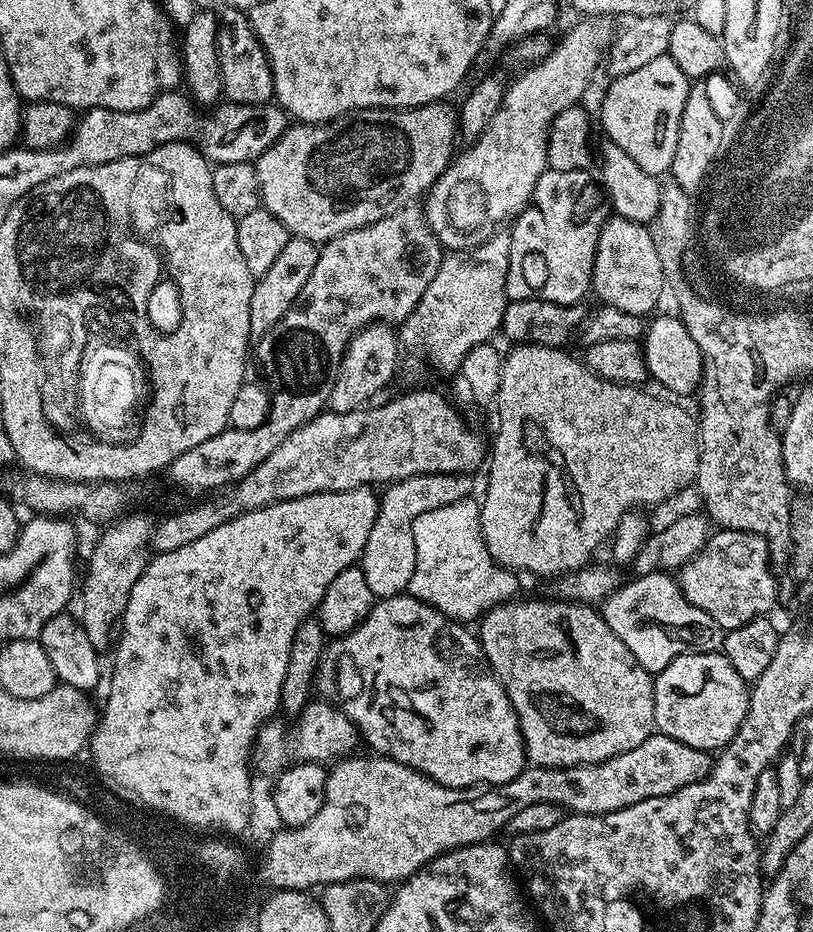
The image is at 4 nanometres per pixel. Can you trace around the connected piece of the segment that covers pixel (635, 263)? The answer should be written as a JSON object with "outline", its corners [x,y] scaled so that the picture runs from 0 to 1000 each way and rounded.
{"outline":[[[756,230],[743,237],[733,265],[733,280],[728,291],[727,312],[739,318],[743,326],[755,328],[772,337],[796,340],[808,334],[812,317],[818,317],[819,302],[814,294],[814,281],[804,264],[801,248],[793,241],[771,236]]]}

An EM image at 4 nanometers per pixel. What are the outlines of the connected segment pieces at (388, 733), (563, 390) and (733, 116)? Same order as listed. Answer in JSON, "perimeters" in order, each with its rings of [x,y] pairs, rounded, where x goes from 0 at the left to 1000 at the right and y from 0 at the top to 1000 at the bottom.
{"perimeters":[[[[501,637],[464,643],[459,647],[455,659],[440,673],[424,682],[410,686],[401,695],[402,711],[413,716],[413,748],[412,754],[438,776],[438,784],[454,798],[456,806],[464,811],[474,811],[481,815],[494,818],[494,822],[504,822],[519,830],[524,830],[534,839],[555,845],[583,845],[587,843],[604,843],[621,841],[647,823],[645,809],[645,793],[637,779],[637,770],[632,766],[632,758],[609,725],[601,723],[600,709],[595,707],[595,700],[590,695],[590,688],[584,681],[574,678],[569,668],[546,661],[535,652],[514,642]]],[[[636,369],[626,372],[615,393],[615,413],[610,420],[610,473],[603,476],[603,492],[599,495],[600,520],[595,524],[595,536],[590,542],[590,572],[598,582],[598,590],[610,604],[629,609],[636,616],[656,614],[659,618],[683,620],[695,614],[710,614],[729,600],[733,587],[756,572],[760,560],[771,549],[792,547],[809,542],[840,524],[847,523],[859,509],[861,490],[861,456],[836,433],[825,433],[815,424],[801,425],[791,415],[781,412],[756,412],[742,408],[723,396],[717,385],[702,382],[692,372],[678,373],[670,369]]],[[[889,76],[879,77],[847,93],[844,114],[839,118],[839,131],[834,144],[834,157],[829,161],[829,174],[824,181],[827,191],[836,190],[838,197],[851,202],[876,167],[892,164],[899,159],[894,150],[905,150],[909,137],[920,128],[921,113],[915,113],[918,103],[904,85]]]]}

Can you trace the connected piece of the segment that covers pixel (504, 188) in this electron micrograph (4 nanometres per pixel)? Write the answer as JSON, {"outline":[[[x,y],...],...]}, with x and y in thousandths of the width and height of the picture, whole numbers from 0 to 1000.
{"outline":[[[720,16],[685,52],[683,48],[668,64],[646,72],[645,78],[621,93],[615,117],[601,124],[595,143],[533,195],[519,222],[529,247],[547,267],[582,266],[598,260],[649,222],[662,191],[674,180],[674,136],[691,118],[717,108],[733,68],[739,68],[753,47],[753,24],[745,17]]]}

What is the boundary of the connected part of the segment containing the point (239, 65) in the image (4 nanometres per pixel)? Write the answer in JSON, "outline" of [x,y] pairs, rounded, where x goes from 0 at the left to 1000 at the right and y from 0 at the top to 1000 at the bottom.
{"outline":[[[273,9],[266,27],[266,53],[271,63],[274,102],[288,112],[328,112],[337,103],[337,84],[330,59],[310,35],[310,25],[299,9]]]}

